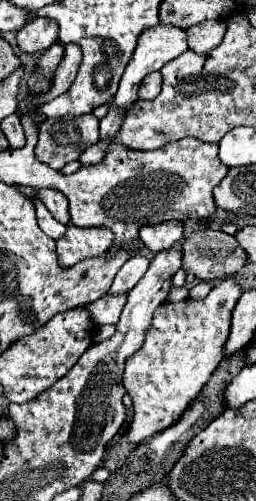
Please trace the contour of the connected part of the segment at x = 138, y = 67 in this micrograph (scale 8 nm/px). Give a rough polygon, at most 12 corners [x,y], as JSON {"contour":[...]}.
{"contour":[[162,24],[140,34],[100,138],[114,136],[120,108],[138,100],[148,74],[188,50],[184,28]]}

